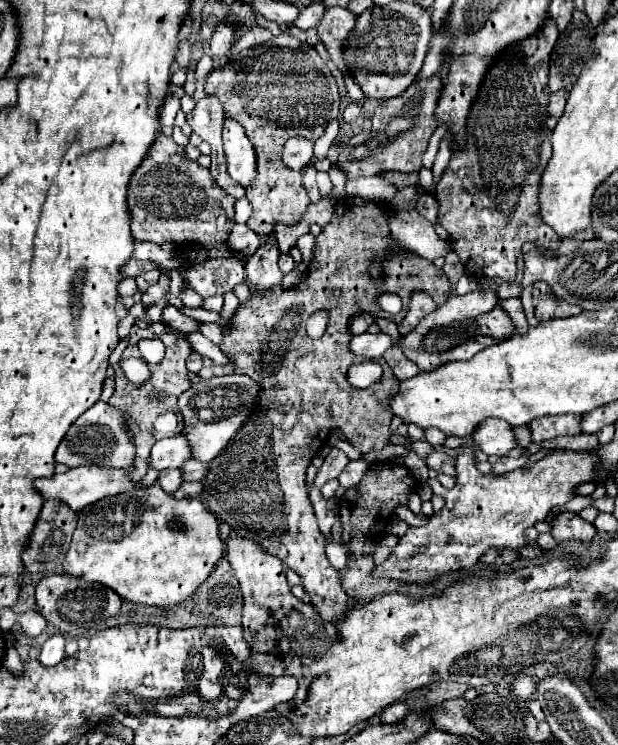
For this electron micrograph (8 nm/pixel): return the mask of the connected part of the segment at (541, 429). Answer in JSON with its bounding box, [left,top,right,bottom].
[529,415,583,445]

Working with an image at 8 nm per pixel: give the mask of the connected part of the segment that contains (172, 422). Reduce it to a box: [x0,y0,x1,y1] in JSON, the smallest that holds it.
[109,333,191,483]

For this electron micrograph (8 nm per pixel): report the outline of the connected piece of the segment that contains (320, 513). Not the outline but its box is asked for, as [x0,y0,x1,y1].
[307,465,339,541]

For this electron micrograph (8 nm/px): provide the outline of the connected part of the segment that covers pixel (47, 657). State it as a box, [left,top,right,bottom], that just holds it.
[39,633,65,667]

